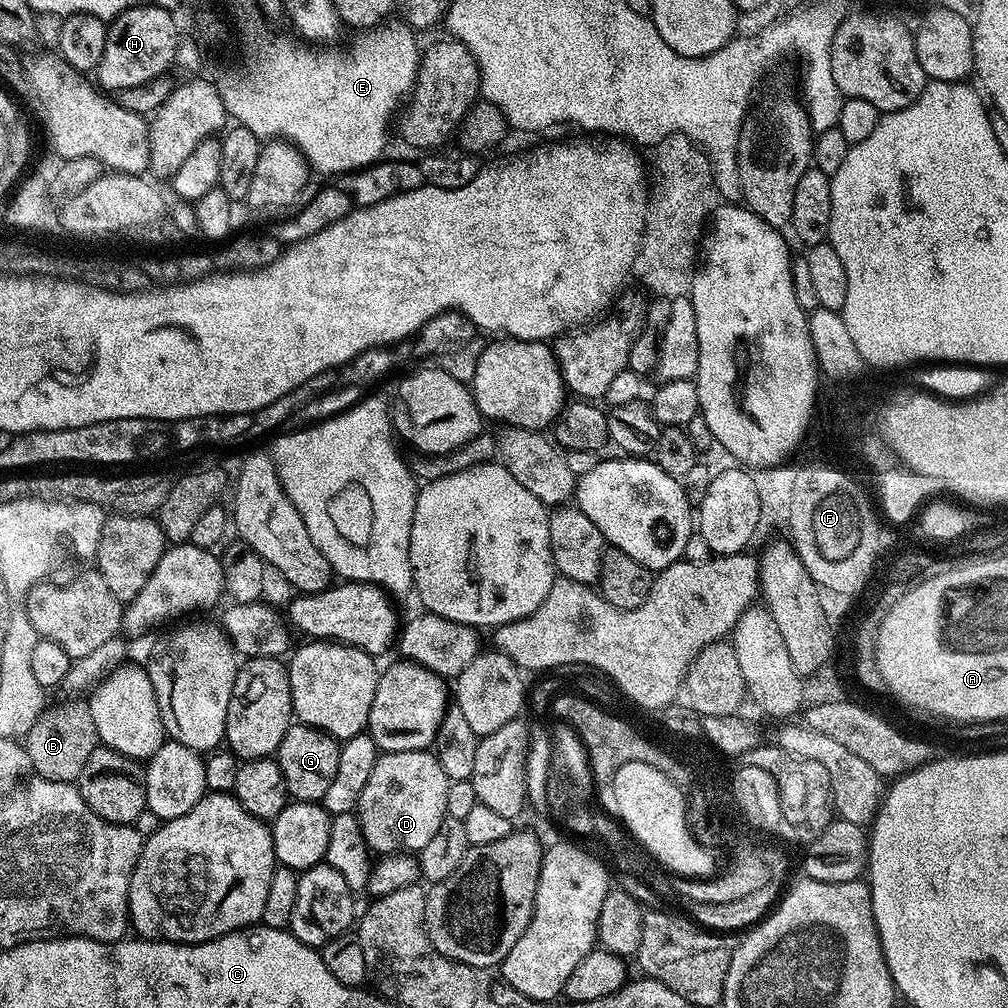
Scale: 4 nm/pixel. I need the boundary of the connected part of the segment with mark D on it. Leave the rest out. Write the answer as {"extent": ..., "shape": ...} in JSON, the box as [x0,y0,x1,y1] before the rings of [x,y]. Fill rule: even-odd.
{"extent":[355,751,450,854],"shape":[[[435,751],[385,752],[377,755],[374,770],[356,803],[355,815],[360,822],[384,822],[380,828],[370,828],[369,849],[376,854],[406,852],[419,854],[422,846],[434,838],[442,826],[446,810],[446,790],[450,781],[440,765]]]}

